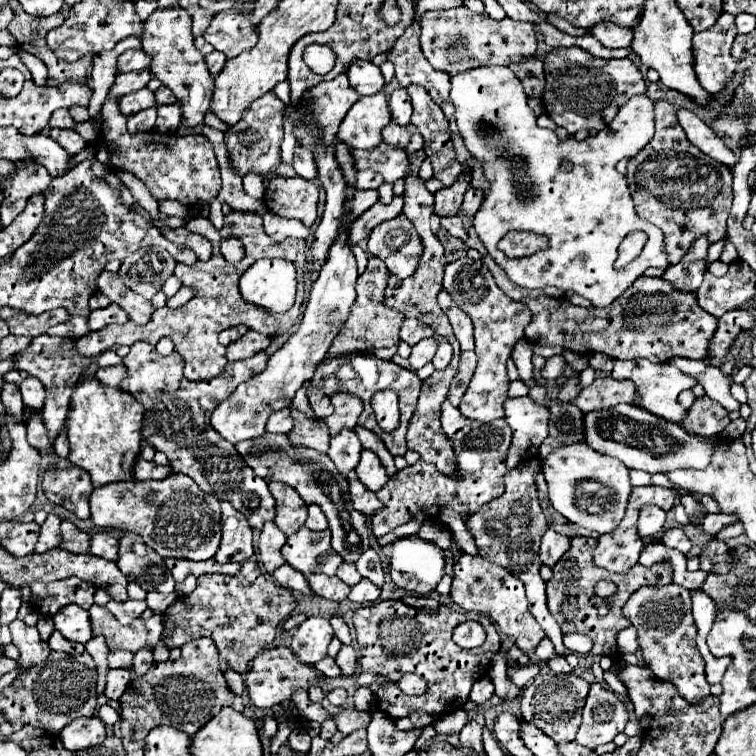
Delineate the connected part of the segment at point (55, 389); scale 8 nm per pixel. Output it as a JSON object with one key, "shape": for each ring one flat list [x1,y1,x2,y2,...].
{"shape":[[40,335,40,337,34,337,30,341,28,349,16,353,16,357,14,357,16,369,28,371,28,375,38,377,46,387,46,401,44,401,44,407,42,407,42,417,44,417,44,425,48,429,50,439,58,437,58,433,62,431,66,415,68,415,72,391,74,391,78,379,82,377,82,373,86,371,86,367,90,363,92,363,90,357,84,357,76,351,76,339,74,337]]}

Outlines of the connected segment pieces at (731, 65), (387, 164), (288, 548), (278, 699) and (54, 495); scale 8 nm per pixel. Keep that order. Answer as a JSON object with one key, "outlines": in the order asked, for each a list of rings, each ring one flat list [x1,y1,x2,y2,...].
{"outlines":[[[722,13,712,29,694,35,694,69,700,85,712,95,722,93,738,71,738,59,730,55,730,47,736,39,734,19,730,13]],[[386,141,376,145,376,149,350,149,350,155,356,169,380,171,386,183,402,179,408,169,406,151,396,145,388,145]],[[300,527,294,535,288,537,286,545,282,547,282,557,288,565,304,575,334,575,344,561,330,545,330,529,316,533,308,527]],[[272,647,262,651,256,661,252,663,252,669,246,675,246,689,248,689,248,697,250,701,260,707,260,709,270,709,272,705,280,705,282,701,292,697,292,691,298,687,308,689,310,685,318,685,324,679,316,673,314,667,304,665,298,661,298,657,292,653,292,649,288,647]],[[72,463,66,469,50,465,42,475,42,491,52,503,62,505,80,519,90,517,88,497,92,493,92,485,84,469,76,469]]]}

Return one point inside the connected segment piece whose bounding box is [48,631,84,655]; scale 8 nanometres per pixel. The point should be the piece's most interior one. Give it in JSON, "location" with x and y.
{"location":[57,643]}

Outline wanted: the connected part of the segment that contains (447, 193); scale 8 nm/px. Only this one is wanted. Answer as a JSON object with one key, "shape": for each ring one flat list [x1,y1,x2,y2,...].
{"shape":[[460,177,454,185,440,189,434,197,436,197,436,205,434,205,434,213,440,217,450,217,450,215,458,215,460,213,460,205,464,199,464,193,470,187,470,177]]}

